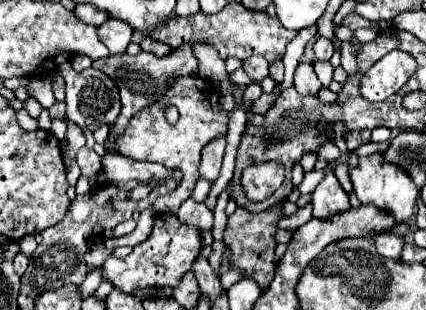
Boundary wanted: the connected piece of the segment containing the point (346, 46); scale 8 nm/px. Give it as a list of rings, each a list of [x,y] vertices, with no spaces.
[[[343,42],[340,50],[341,66],[348,71],[348,73],[356,73],[358,69],[358,61],[356,61],[356,47],[353,47],[348,42]]]

